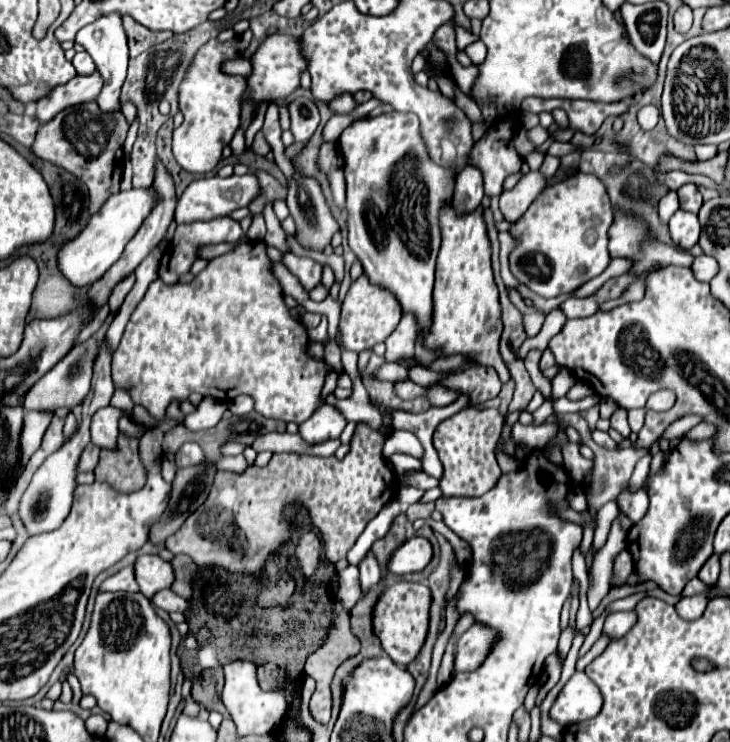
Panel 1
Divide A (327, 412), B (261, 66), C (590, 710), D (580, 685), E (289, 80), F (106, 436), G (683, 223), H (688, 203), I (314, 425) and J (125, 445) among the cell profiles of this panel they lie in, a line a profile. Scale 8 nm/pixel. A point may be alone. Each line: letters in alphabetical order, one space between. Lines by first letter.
A I
B E
C D
F
G
H
J

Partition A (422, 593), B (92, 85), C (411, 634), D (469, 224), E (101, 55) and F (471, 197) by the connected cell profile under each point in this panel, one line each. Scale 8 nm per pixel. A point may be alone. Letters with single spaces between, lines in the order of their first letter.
A C
B
D
E
F

